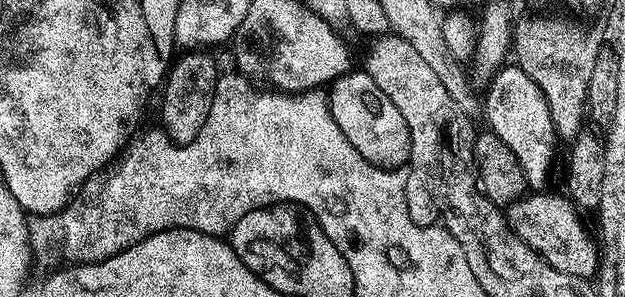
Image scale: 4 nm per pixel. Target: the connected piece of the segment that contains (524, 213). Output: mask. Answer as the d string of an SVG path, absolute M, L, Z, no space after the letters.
M529 192L510 204L507 207L509 227L519 236L519 240L526 242L559 272L592 279L599 267L599 246L594 235L585 231L578 207L564 193L549 193Z

